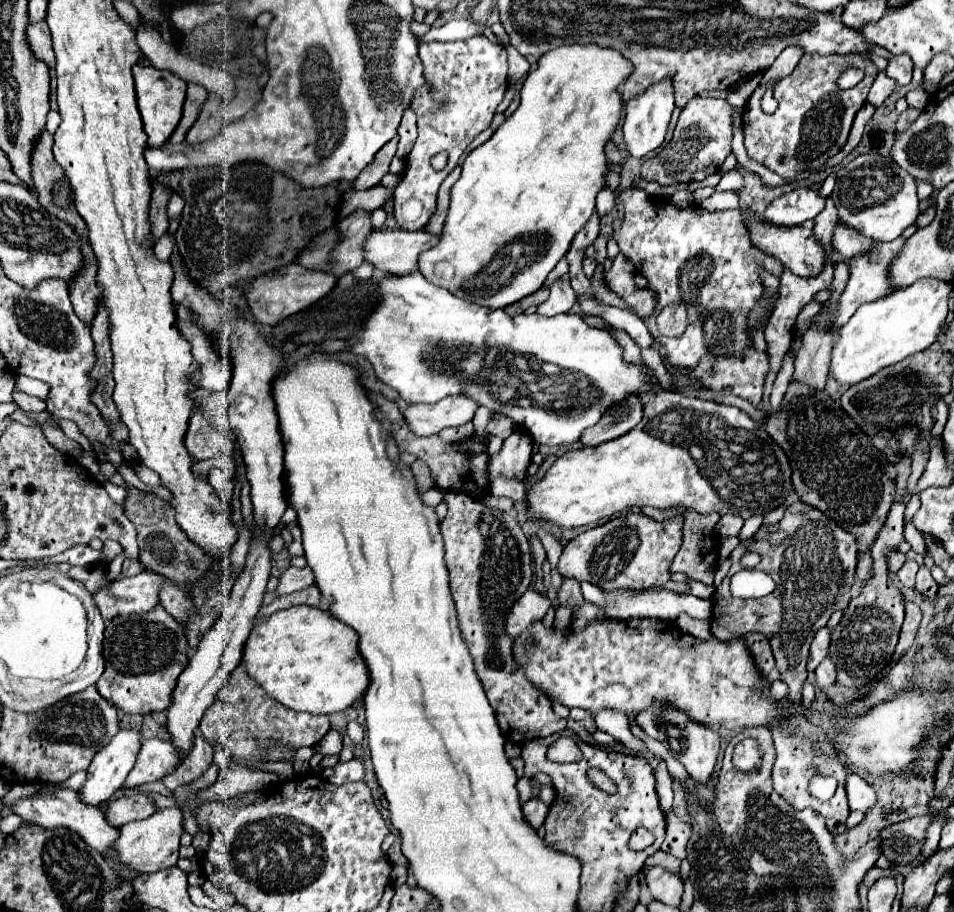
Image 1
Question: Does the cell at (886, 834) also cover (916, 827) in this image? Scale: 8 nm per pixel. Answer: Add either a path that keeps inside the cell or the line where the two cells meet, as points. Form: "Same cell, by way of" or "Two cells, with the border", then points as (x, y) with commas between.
Same cell, by way of (901, 826)

